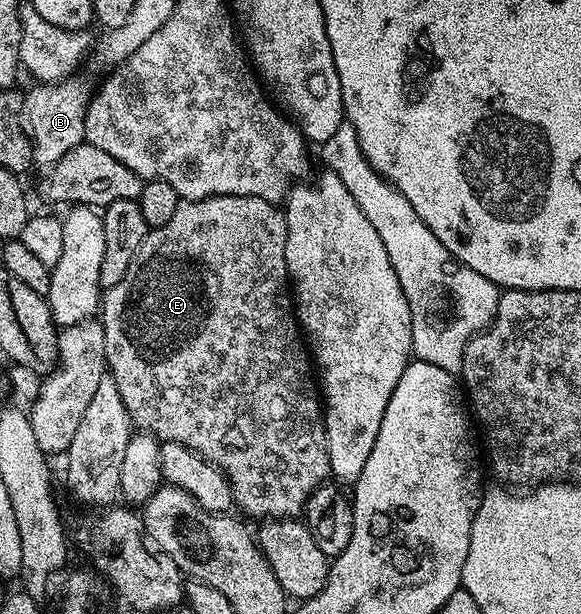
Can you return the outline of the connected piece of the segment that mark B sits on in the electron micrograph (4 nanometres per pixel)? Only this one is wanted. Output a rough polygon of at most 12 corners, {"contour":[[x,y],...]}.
{"contour":[[79,76],[32,85],[23,99],[34,165],[85,140]]}

